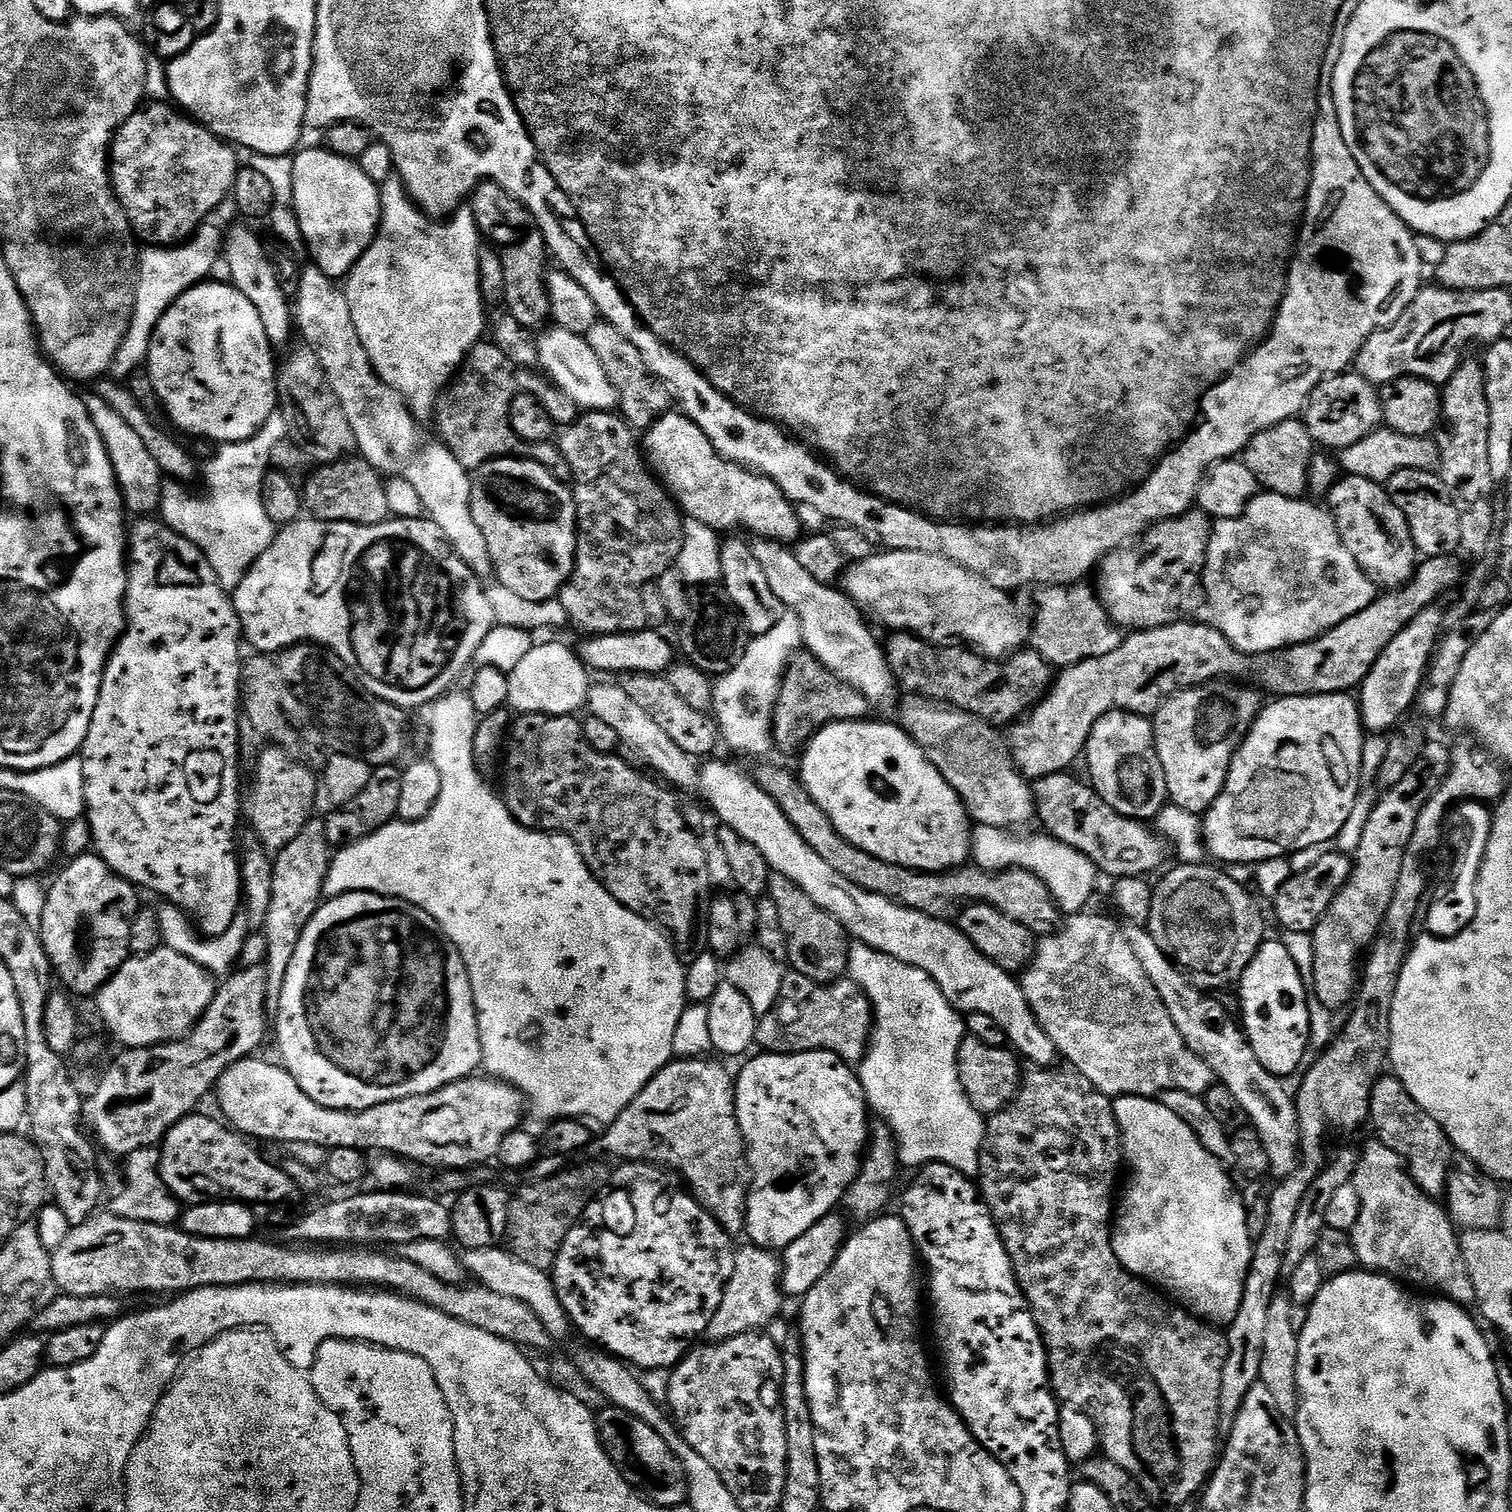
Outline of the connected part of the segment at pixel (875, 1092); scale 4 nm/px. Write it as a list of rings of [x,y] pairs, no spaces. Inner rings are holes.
[[[856,942],[848,949],[847,975],[866,993],[872,1004],[872,1039],[868,1041],[868,1053],[858,1065],[860,1084],[864,1087],[864,1099],[867,1100],[869,1109],[876,1112],[881,1121],[888,1125],[892,1136],[896,1139],[896,1150],[900,1153],[900,1162],[905,1169],[921,1166],[943,1166],[953,1168],[955,1172],[972,1174],[980,1166],[980,1150],[984,1146],[984,1129],[986,1117],[966,1098],[966,1090],[962,1090],[962,1082],[958,1078],[958,1050],[960,1043],[966,1039],[966,1020],[961,1013],[953,1008],[950,1002],[946,1002],[946,994],[938,990],[938,982],[926,970],[920,970],[918,966],[912,966],[906,962],[900,962],[898,958],[892,958],[890,954],[884,954],[874,950],[870,946]]]

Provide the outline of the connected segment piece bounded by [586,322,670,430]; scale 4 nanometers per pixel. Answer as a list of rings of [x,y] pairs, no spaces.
[[[607,322],[595,324],[589,330],[586,339],[590,350],[598,354],[598,362],[602,362],[602,370],[606,370],[606,378],[614,386],[618,408],[623,419],[627,420],[629,425],[636,430],[651,428],[657,418],[669,411],[670,392],[665,385],[657,382],[650,375],[638,346],[634,346],[634,342],[630,342],[630,338],[622,334],[622,330],[618,330]]]

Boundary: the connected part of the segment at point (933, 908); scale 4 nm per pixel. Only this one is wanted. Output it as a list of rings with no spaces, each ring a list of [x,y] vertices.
[[[764,764],[757,772],[754,772],[754,779],[758,786],[762,786],[762,790],[766,790],[766,794],[770,794],[770,798],[774,798],[774,802],[778,802],[782,814],[786,814],[788,821],[804,835],[804,841],[814,850],[814,854],[818,854],[818,858],[822,858],[822,862],[826,862],[834,871],[842,874],[842,878],[854,882],[854,886],[862,886],[862,890],[882,894],[882,898],[890,898],[910,910],[930,914],[939,920],[948,920],[952,911],[953,915],[965,905],[989,904],[998,910],[1002,910],[1002,914],[1006,914],[1006,918],[1014,918],[1014,922],[1022,922],[1022,926],[1029,928],[1033,936],[1037,938],[1056,931],[1061,923],[1062,913],[1060,907],[1056,904],[1056,899],[1050,894],[1050,890],[1042,882],[1042,878],[1038,878],[1026,870],[1008,868],[1005,872],[987,872],[975,866],[965,866],[942,873],[916,872],[912,868],[903,868],[897,864],[882,862],[878,858],[866,854],[866,850],[858,850],[858,846],[846,842],[846,838],[842,838],[842,834],[838,834],[834,830],[830,818],[822,810],[822,806],[818,806],[818,802],[814,802],[814,798],[810,798],[810,794],[804,788],[804,781],[800,779],[795,771],[787,772],[784,768],[775,768],[772,764]]]

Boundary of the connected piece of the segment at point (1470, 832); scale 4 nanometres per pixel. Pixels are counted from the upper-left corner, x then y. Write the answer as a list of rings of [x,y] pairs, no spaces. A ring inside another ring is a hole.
[[[1464,801],[1449,811],[1446,821],[1446,836],[1455,843],[1454,852],[1457,856],[1452,872],[1453,878],[1434,898],[1426,918],[1427,933],[1429,935],[1448,939],[1462,932],[1477,916],[1477,876],[1484,860],[1486,846],[1492,833],[1491,809],[1481,801]]]

